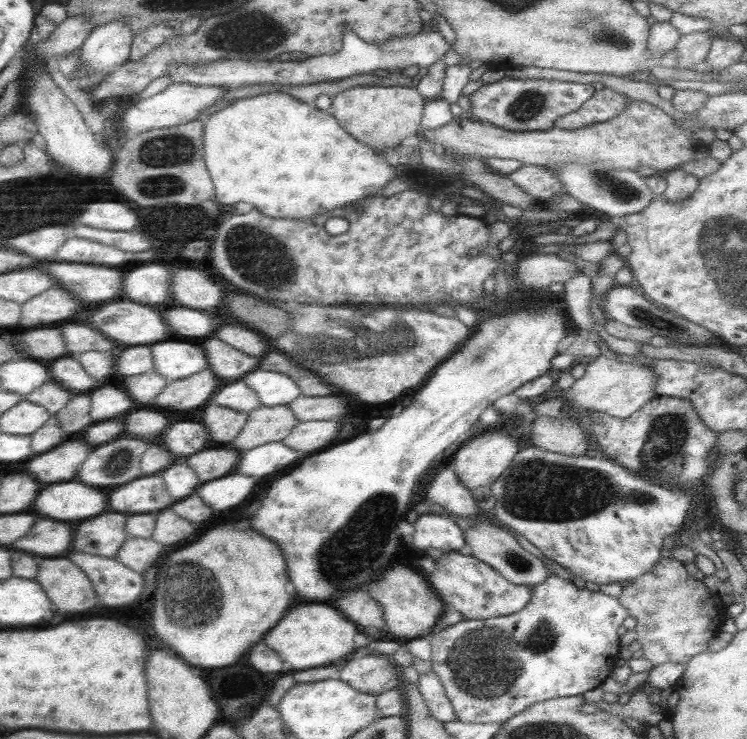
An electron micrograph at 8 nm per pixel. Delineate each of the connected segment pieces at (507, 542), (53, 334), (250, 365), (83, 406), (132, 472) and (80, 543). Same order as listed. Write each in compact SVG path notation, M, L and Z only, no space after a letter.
M487 515L478 518L467 530L463 531L463 538L465 539L465 544L471 550L470 555L475 560L480 560L493 568L497 574L503 576L511 584L532 587L533 585L541 584L542 580L545 580L550 575L548 568L541 559L527 553L519 545L513 533L495 525Z
M39 328L19 334L17 349L23 350L31 358L39 360L53 360L65 354L65 344L57 328Z
M217 338L205 340L201 348L205 354L206 367L221 380L240 380L260 362L259 357L246 356Z
M73 394L65 407L53 414L64 433L79 432L91 424L89 400L88 394Z
M121 438L91 449L77 469L77 478L89 486L117 486L141 477L139 460L147 442Z
M109 512L81 522L71 532L70 548L73 550L69 551L113 558L126 539L125 520L123 514Z

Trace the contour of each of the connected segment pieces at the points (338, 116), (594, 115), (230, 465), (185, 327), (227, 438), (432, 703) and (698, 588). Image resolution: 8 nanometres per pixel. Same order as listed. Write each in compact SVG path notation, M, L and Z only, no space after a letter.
M359 86L335 94L331 99L331 116L337 120L355 140L371 147L377 153L401 144L401 140L419 130L423 97L415 87L405 86Z
M596 86L594 93L577 110L554 121L554 127L574 130L611 120L630 100L618 95L612 88Z
M209 448L201 450L187 458L187 464L195 472L201 482L225 476L233 472L240 454L235 450L223 450L223 448Z
M171 308L163 312L163 321L167 328L185 338L205 338L213 332L211 318L203 311L190 308Z
M211 402L207 404L209 406L203 410L203 426L207 429L209 440L230 443L243 428L247 415Z
M431 668L423 674L419 674L417 692L421 694L431 718L442 723L455 721L455 714L453 714L449 699L445 696L439 678L435 676L435 672Z
M661 557L651 570L638 578L629 579L616 599L625 607L626 614L635 619L634 629L636 640L640 644L641 657L648 660L653 667L666 662L684 665L689 657L705 651L707 642L716 636L724 618L721 598L709 592L701 581L693 580L683 568L683 563L671 557Z

